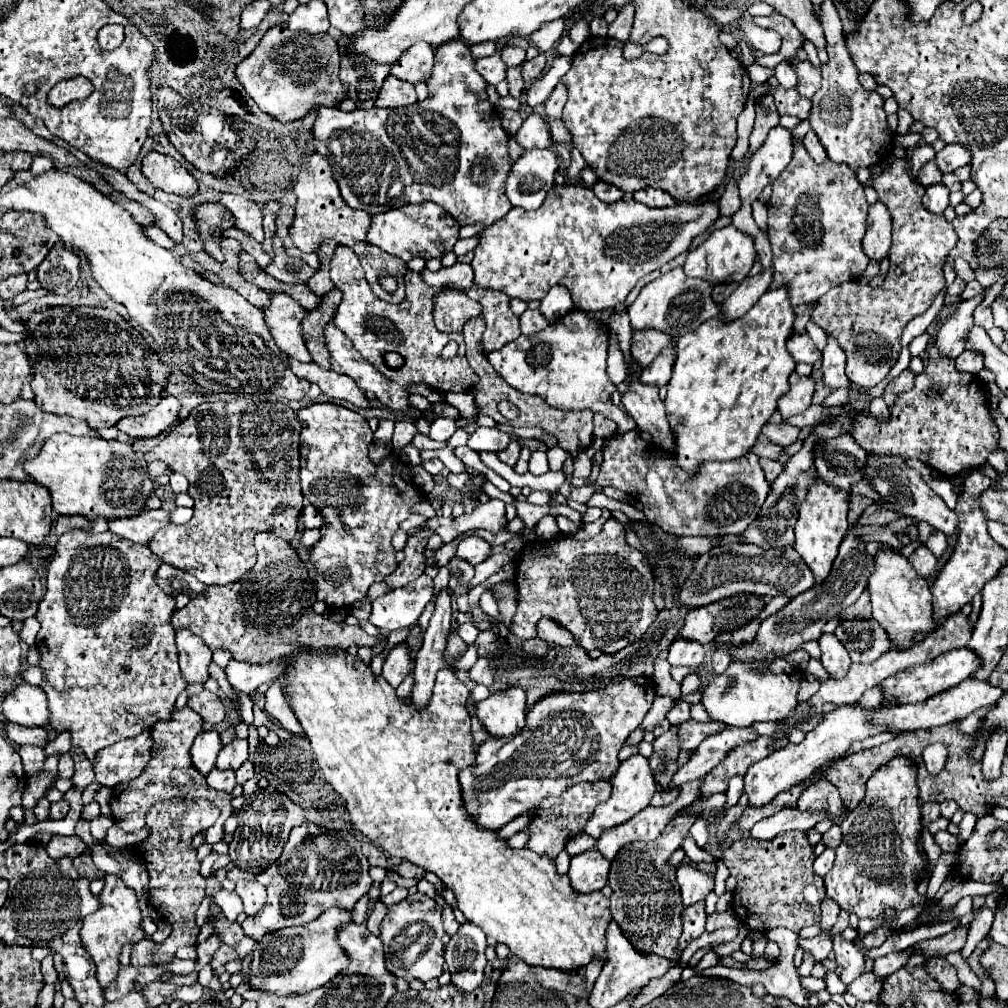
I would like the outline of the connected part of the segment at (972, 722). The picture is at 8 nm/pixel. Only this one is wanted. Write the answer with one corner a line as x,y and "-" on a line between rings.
979,709
977,713
973,713
973,715
969,715
969,717
961,719
961,721
957,721
959,729
973,733
973,729
977,729
977,721
981,721
981,717
985,717
985,713
987,713
987,709

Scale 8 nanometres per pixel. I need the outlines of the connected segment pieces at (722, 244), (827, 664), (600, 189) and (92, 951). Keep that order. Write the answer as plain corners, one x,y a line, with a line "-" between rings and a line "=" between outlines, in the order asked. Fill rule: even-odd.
729,225
729,227
713,231
705,243
701,243
695,251
691,251
687,255
683,271
689,277
699,277
699,279
705,279
705,281
709,281
713,285
731,283
731,281
739,283
751,271
755,257
757,257
757,251
755,251
753,239
745,237
745,233
739,233
733,225
=
825,633
819,639
819,645
821,645
821,651
823,651
821,663
831,673
831,677
835,677
835,679
845,677
847,669
851,665
851,659
849,659
849,653
843,647
843,643
833,633
=
597,181
597,185
593,187
593,191
595,191
595,195
603,203
615,203
615,201
619,201
623,197
623,193
617,187
613,187
613,185
605,183
605,181
=
105,875
105,887
99,895
99,901
101,901
101,909
95,911
93,915
87,915
83,921
81,941
97,965
97,979
99,979
101,987
107,989
117,979
117,973
121,967
121,963
119,963
121,949
125,945
141,941
145,937
145,933
141,929
143,917
141,917
141,909
137,903
137,895
133,889
123,885
119,875

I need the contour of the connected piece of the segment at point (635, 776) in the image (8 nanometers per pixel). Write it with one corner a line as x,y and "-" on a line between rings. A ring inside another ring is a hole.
639,753
633,755
633,757
629,757
629,759
625,759
625,761
621,761
621,767
619,767
619,771
615,773
611,785
613,785
613,793
611,793
609,801
597,805
593,817
589,819
589,825
585,825
585,831
587,831
589,835
593,835
595,839
601,835
603,829
615,827
615,825
619,825
619,823
625,823
625,821
631,819
635,813
639,813
641,809
645,809
645,807
649,805
653,793
657,791
657,785
655,785
655,779
653,779
653,769
649,767
647,757
643,757
643,755
639,755

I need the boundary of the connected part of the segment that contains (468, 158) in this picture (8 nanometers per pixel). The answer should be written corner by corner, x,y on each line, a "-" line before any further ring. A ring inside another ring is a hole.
461,39
437,47
429,81
431,97
405,109
371,107
341,111
337,107
317,107
317,119
313,125
315,147
333,167
333,177
341,195
353,209
363,209
373,215
407,203
435,201
461,225
481,223
483,227
491,227
511,209
511,201
505,197
503,189
505,173
509,173
513,165
513,159
509,157
509,133
503,133
501,117
485,93
487,83
477,73
471,51

